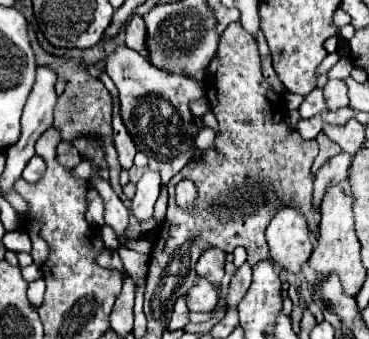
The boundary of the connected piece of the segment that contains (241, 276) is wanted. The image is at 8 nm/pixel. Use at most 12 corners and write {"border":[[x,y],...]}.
{"border":[[245,263],[229,283],[227,305],[237,307],[252,282]]}

